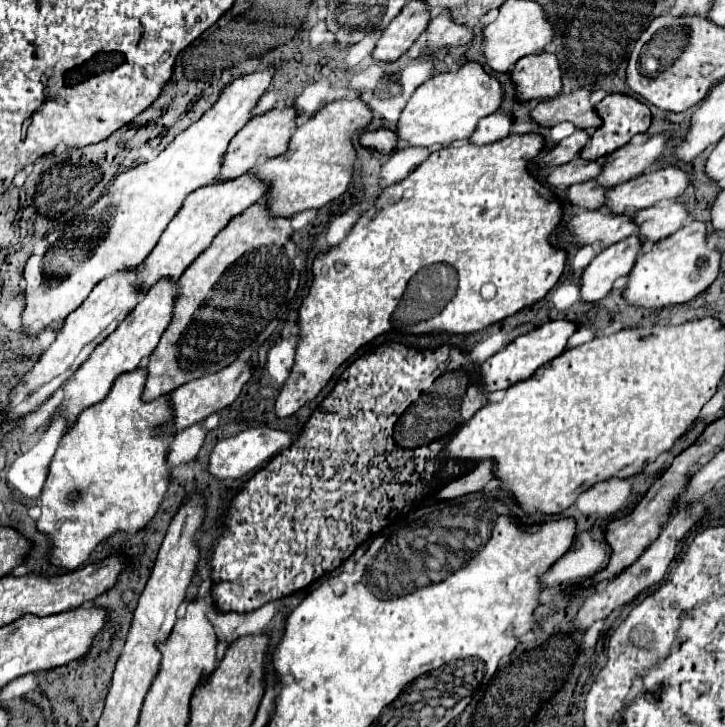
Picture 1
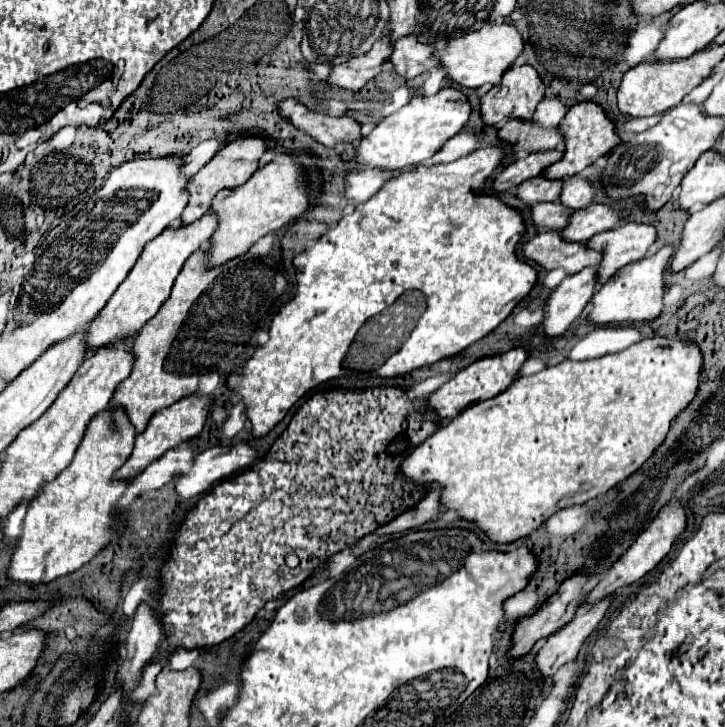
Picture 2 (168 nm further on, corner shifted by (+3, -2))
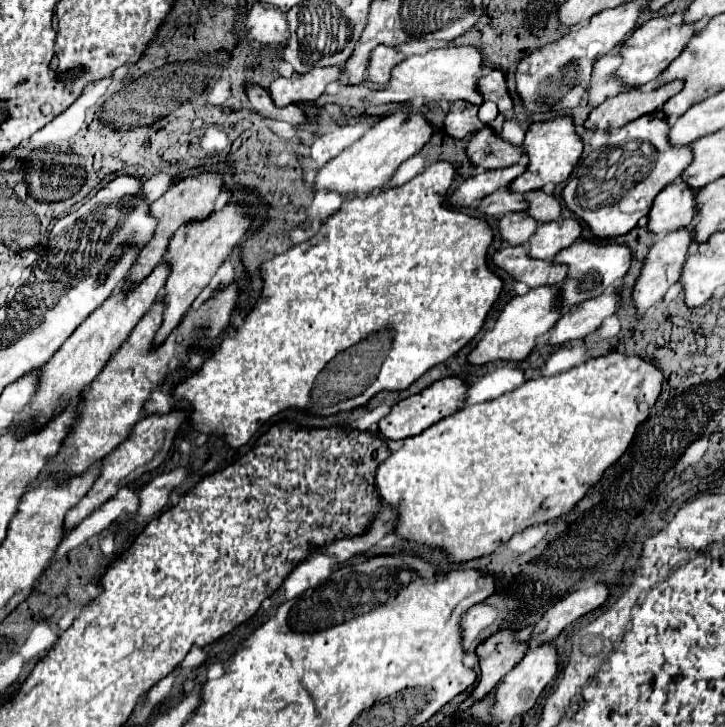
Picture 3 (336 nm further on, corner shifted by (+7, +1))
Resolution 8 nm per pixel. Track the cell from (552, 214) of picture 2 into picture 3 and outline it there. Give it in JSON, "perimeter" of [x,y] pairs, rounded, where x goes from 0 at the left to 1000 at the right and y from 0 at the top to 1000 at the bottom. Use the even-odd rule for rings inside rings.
{"perimeter":[[[708,290],[705,296],[694,296],[688,304],[691,326],[710,337],[727,334],[727,329],[732,329],[732,323],[738,323],[743,309],[746,307],[738,307],[738,301],[732,301],[732,296],[727,296],[727,290]]]}

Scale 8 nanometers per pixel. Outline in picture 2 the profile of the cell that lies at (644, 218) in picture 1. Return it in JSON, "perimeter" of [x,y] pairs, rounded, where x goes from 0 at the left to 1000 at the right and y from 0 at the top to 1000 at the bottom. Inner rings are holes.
{"perimeter":[[[857,308],[846,316],[829,319],[815,327],[807,338],[832,349],[823,366],[823,388],[837,388],[859,366],[890,355],[898,336],[903,333],[903,314],[892,308]]]}

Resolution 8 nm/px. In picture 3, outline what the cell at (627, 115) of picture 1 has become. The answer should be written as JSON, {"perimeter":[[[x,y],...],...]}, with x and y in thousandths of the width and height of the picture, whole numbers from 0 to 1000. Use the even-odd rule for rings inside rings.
{"perimeter":[[[774,158],[760,166],[735,169],[727,177],[721,202],[724,202],[724,213],[730,219],[727,221],[730,227],[727,227],[727,235],[705,252],[705,260],[716,263],[716,265],[743,260],[757,252],[766,252],[766,254],[777,252],[782,246],[782,241],[788,241],[788,235],[799,227],[799,219],[804,213],[804,191],[793,177],[790,158]]]}

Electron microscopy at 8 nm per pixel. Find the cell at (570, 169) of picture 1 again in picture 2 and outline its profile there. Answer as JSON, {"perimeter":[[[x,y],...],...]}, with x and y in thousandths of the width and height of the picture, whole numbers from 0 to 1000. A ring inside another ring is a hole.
{"perimeter":[[[738,242],[727,250],[721,250],[719,256],[713,256],[713,264],[710,270],[727,281],[727,283],[735,283],[741,278],[766,278],[766,272],[771,272],[771,256],[774,256],[777,248],[771,250],[760,250],[749,242]]]}

